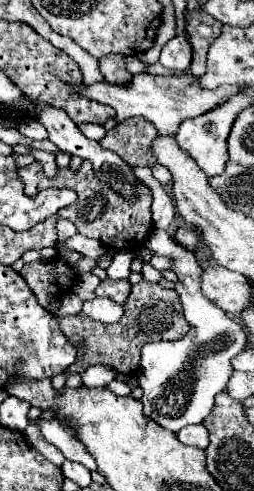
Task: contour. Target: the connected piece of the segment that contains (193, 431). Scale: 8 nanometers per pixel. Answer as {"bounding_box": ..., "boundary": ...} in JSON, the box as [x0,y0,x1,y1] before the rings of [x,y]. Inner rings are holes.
{"bounding_box":[178,425,208,449],"boundary":[[[188,425],[188,427],[180,429],[178,439],[184,445],[192,445],[192,447],[198,447],[198,449],[208,447],[208,431],[206,431],[204,425]]]}

